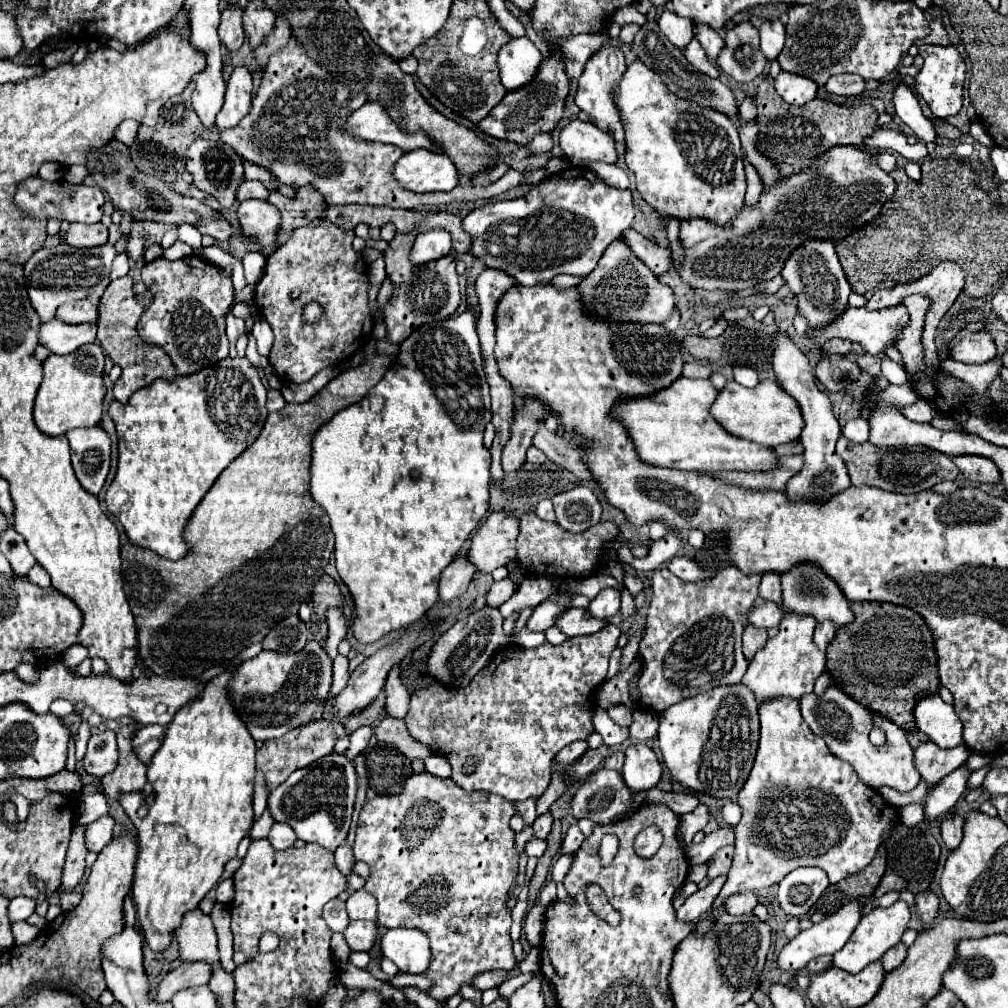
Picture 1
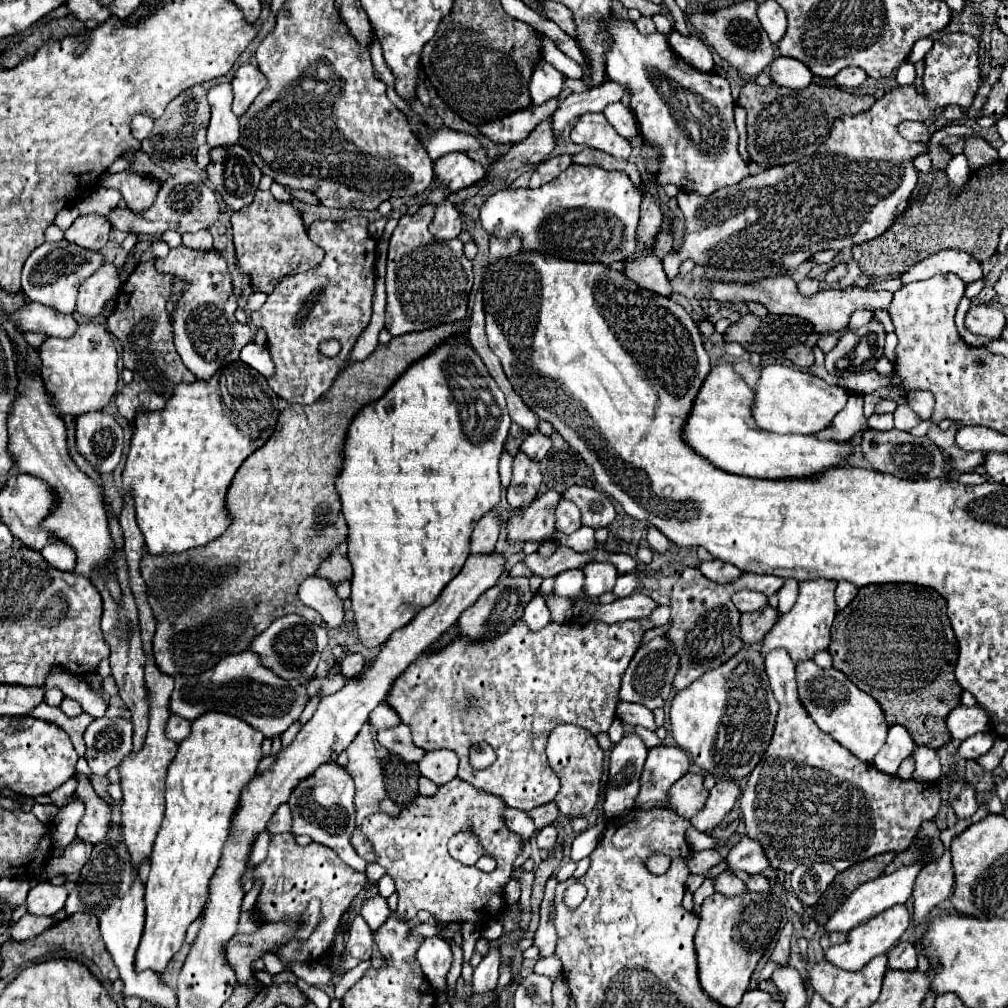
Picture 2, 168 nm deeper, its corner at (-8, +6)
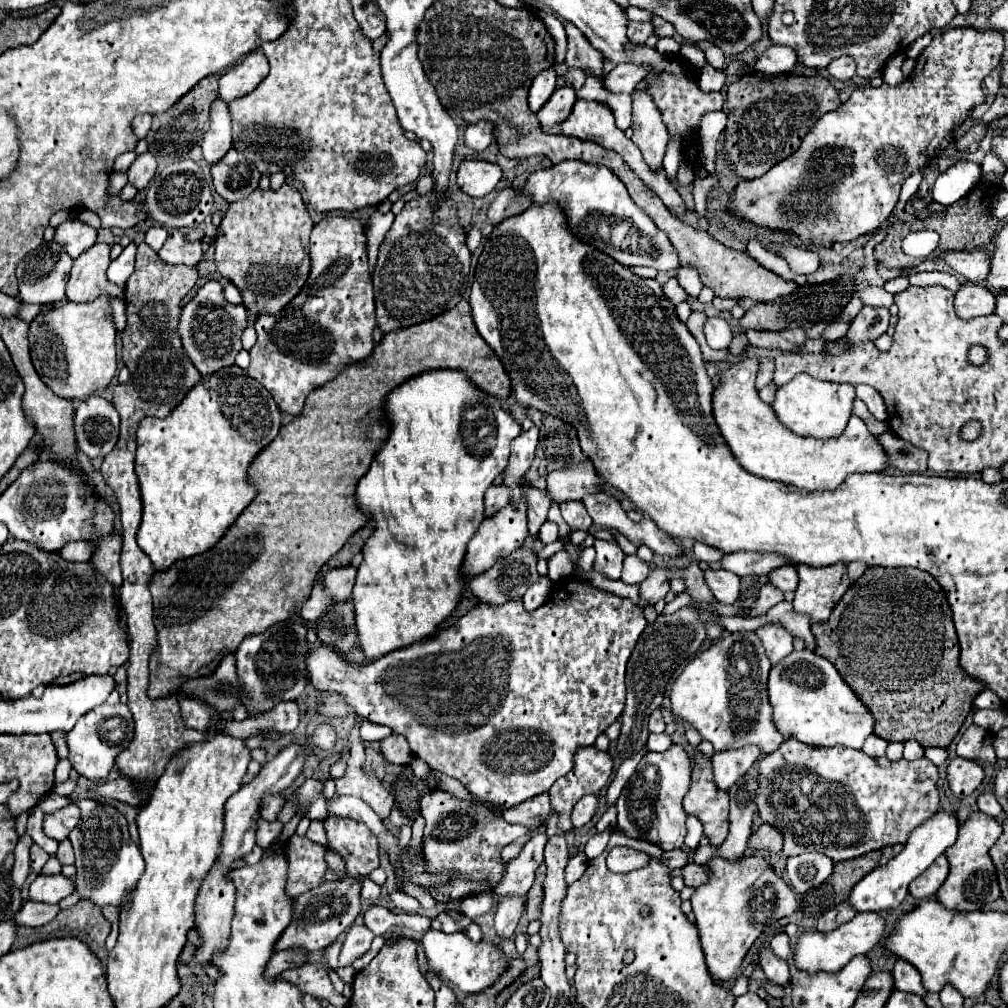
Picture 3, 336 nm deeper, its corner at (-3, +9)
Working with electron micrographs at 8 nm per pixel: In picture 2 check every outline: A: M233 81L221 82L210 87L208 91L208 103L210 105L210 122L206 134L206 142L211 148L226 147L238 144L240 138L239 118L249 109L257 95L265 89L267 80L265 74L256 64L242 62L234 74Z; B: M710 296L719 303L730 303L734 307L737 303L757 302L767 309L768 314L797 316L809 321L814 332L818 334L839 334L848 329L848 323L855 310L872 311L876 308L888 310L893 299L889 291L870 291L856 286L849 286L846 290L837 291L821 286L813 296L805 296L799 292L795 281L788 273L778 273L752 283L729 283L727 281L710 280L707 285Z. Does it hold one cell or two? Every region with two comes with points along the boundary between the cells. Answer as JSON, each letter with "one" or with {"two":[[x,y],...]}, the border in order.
{"A":{"two":[[230,83],[232,92],[230,109],[237,117]]},"B":"one"}

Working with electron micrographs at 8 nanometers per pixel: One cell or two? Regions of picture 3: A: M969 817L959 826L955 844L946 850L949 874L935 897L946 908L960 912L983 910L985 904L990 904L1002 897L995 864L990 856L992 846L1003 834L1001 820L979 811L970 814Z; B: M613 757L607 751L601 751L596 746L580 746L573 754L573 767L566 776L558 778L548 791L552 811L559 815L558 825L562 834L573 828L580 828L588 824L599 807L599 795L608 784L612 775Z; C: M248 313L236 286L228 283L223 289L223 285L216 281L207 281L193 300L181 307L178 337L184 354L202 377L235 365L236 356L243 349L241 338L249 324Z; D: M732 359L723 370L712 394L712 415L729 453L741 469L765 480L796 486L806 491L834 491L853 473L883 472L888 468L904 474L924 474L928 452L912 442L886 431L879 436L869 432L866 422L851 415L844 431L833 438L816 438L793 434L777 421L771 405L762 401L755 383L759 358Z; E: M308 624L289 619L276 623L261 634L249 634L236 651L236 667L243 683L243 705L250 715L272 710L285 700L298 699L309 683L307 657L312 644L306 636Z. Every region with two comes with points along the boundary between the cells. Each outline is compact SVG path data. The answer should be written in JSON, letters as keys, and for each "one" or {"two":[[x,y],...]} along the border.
{"A":"one","B":{"two":[[598,795],[585,794],[571,808],[569,820],[573,827]]},"C":{"two":[[223,289],[222,293],[227,301],[234,305],[242,305]]},"D":{"two":[[875,436],[877,443],[887,457],[889,467]]},"E":"one"}

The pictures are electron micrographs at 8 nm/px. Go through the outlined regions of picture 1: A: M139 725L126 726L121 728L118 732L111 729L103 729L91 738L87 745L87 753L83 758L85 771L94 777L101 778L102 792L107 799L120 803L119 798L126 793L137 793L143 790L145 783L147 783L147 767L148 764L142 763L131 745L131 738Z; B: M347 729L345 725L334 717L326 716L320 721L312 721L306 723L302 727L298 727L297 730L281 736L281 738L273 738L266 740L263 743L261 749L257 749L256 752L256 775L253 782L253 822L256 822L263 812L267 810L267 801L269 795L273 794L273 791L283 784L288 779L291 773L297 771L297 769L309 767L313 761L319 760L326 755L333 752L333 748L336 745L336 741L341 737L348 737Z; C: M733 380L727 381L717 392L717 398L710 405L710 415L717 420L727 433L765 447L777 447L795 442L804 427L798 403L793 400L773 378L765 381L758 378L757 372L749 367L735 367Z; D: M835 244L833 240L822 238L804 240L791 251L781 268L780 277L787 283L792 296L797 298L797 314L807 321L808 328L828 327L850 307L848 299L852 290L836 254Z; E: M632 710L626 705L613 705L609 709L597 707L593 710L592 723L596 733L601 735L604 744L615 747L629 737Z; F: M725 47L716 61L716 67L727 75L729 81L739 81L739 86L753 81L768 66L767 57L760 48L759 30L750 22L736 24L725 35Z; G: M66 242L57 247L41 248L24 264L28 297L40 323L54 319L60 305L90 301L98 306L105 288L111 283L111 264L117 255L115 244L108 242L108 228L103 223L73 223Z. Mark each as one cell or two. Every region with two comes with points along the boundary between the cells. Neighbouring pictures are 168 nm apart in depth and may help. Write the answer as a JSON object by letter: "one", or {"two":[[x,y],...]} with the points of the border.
{"A":{"two":[[116,732],[117,762],[101,778]]},"B":{"two":[[257,770],[264,777],[264,788],[268,795]]},"C":{"two":[[761,379],[756,385],[751,387],[733,380]]},"D":"one","E":{"two":[[607,710],[606,713],[615,723],[627,727]]},"F":"one","G":{"two":[[66,241],[71,246],[78,248],[87,248],[108,242]]}}

